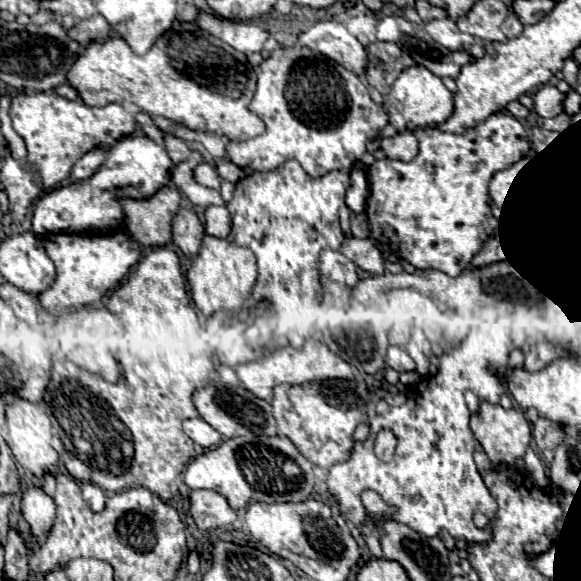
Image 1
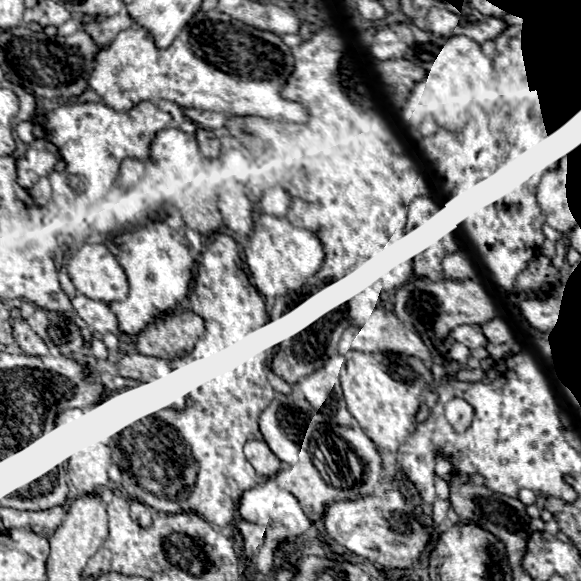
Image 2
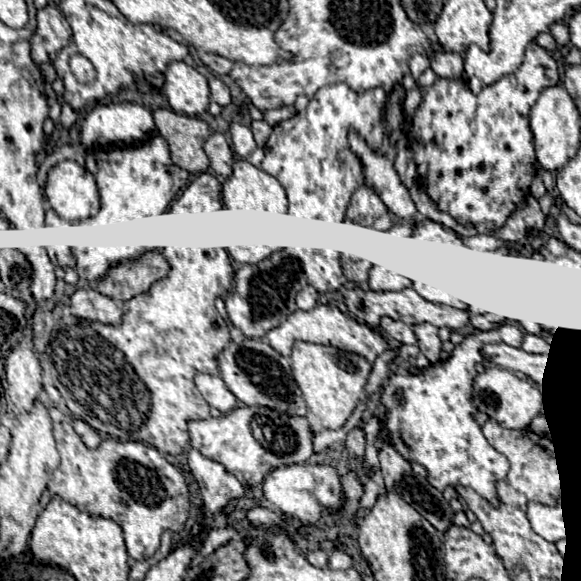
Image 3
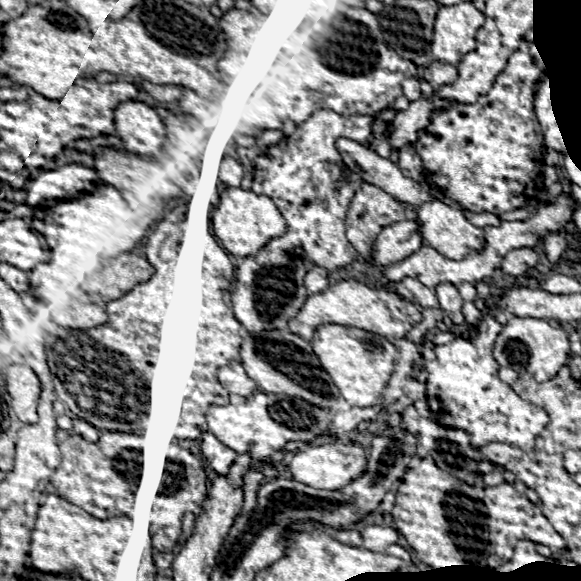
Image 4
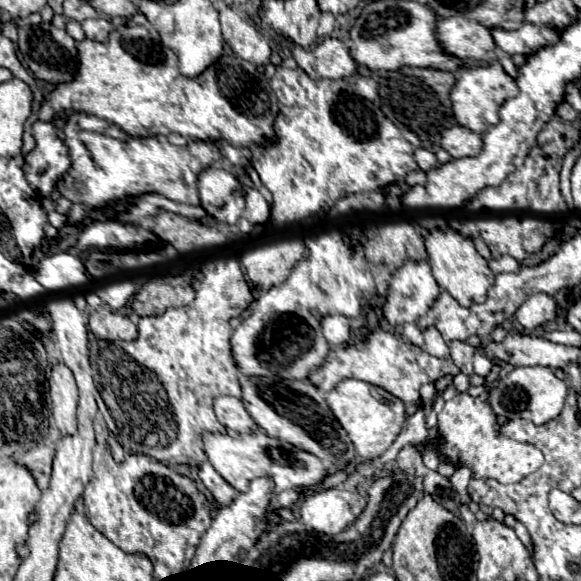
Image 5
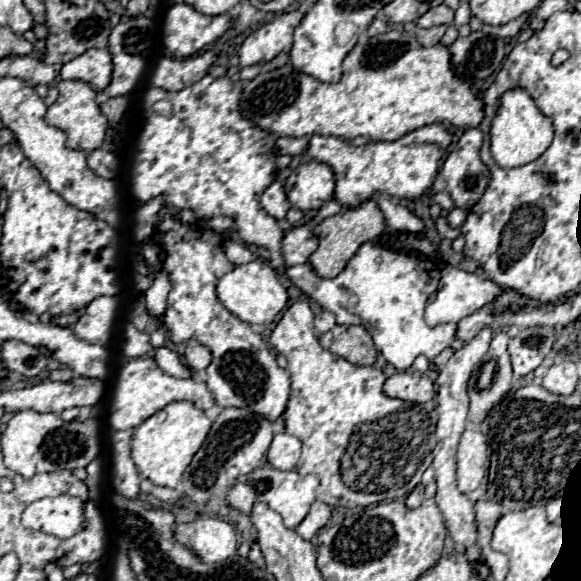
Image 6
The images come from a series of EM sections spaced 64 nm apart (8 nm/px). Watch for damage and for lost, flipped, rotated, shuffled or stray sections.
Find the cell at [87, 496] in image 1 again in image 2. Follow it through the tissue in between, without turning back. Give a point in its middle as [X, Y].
[142, 514]

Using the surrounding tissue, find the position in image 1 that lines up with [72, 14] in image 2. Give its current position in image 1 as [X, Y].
[43, 6]

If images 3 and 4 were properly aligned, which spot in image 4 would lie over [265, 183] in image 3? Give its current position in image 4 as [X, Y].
[259, 205]

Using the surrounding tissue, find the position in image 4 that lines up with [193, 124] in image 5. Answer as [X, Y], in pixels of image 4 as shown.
[116, 63]

